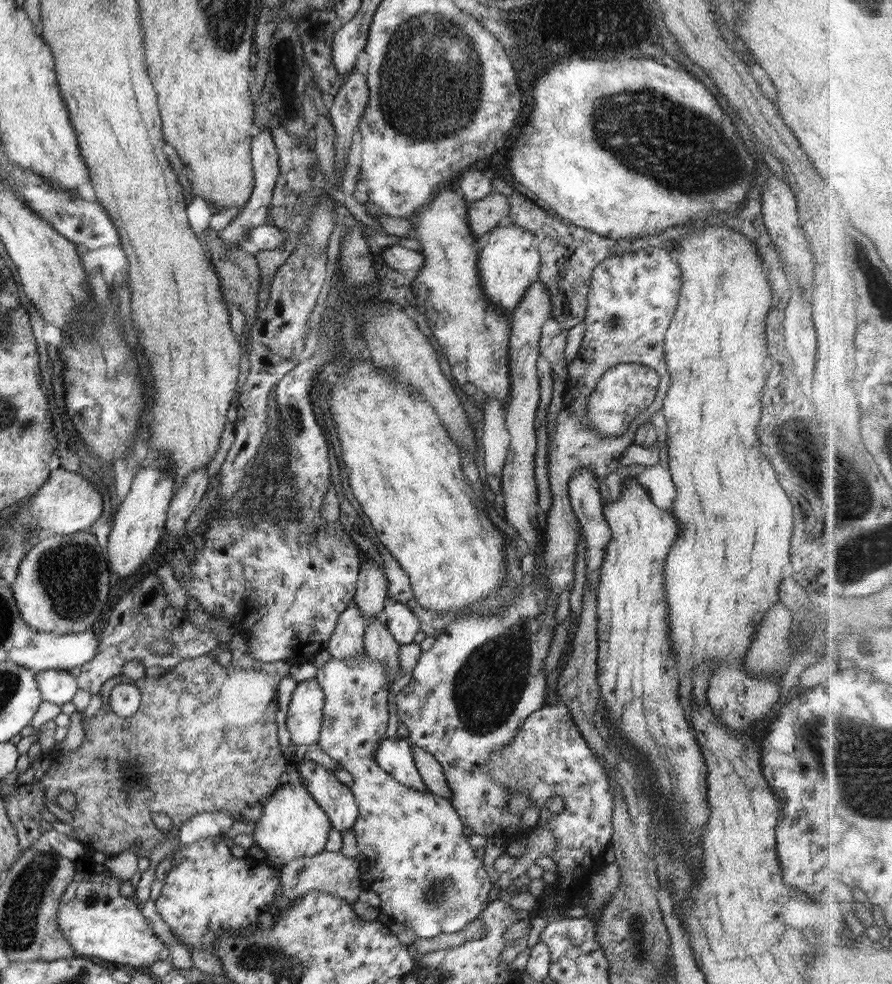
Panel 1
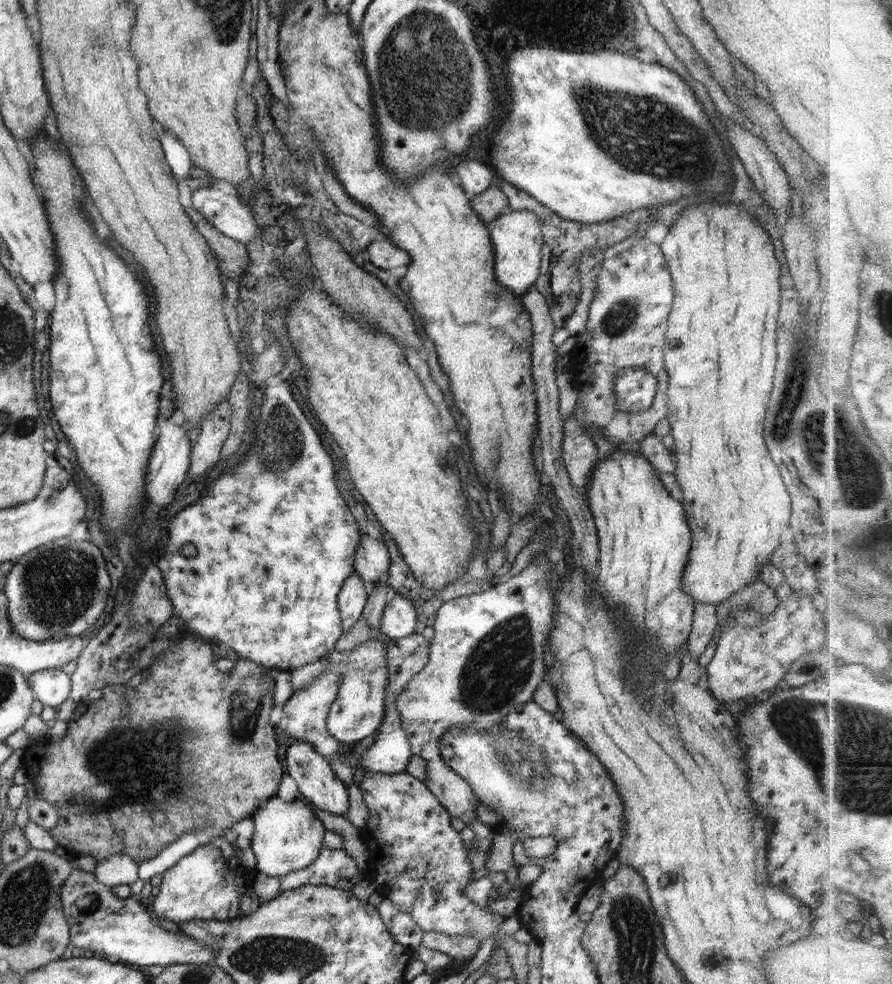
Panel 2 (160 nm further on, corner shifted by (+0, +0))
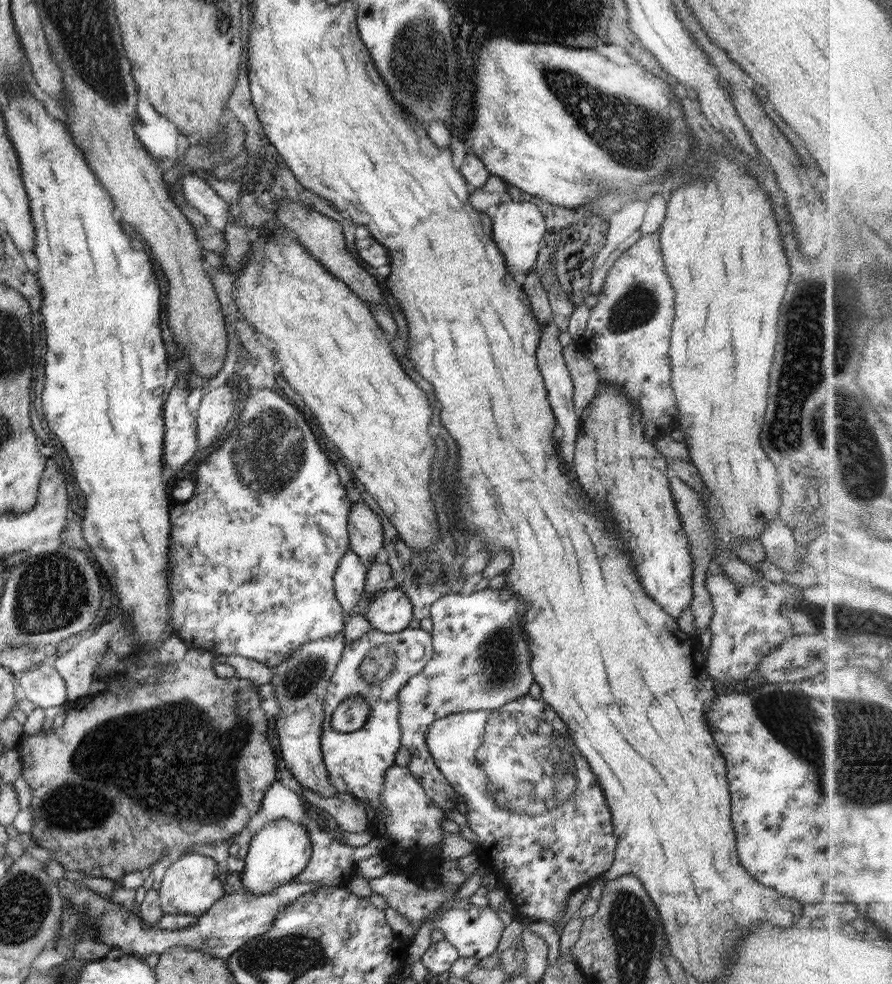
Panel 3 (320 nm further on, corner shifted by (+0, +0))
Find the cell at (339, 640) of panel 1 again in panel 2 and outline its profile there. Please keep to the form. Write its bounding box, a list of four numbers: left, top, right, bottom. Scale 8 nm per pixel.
[337,572,369,632]

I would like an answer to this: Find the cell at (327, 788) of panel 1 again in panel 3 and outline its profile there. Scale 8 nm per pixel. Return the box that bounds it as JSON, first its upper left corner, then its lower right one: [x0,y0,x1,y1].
[269,632,346,797]

